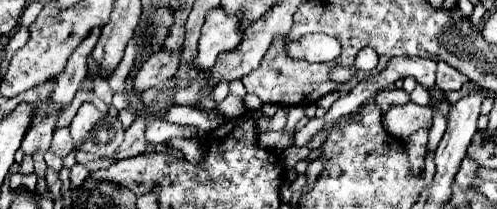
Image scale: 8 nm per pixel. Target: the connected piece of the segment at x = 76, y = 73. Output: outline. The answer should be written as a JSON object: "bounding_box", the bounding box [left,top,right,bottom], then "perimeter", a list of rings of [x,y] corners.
{"bounding_box":[53,28,101,108],"perimeter":[[[93,28],[89,32],[89,36],[75,48],[75,52],[69,56],[65,70],[61,72],[61,76],[55,78],[55,90],[53,90],[53,100],[61,102],[63,108],[67,104],[71,104],[71,100],[75,98],[77,88],[81,86],[81,82],[85,80],[85,76],[89,74],[87,68],[87,58],[91,56],[91,50],[95,48],[97,40],[101,36],[101,28]]]}

